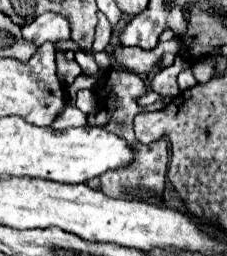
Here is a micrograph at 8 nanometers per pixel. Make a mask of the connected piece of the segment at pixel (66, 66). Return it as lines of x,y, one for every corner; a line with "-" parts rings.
59,52
57,54
57,74
59,74
59,80
65,86
69,86
81,74
81,68
79,68
79,64
75,60
65,60
65,54

